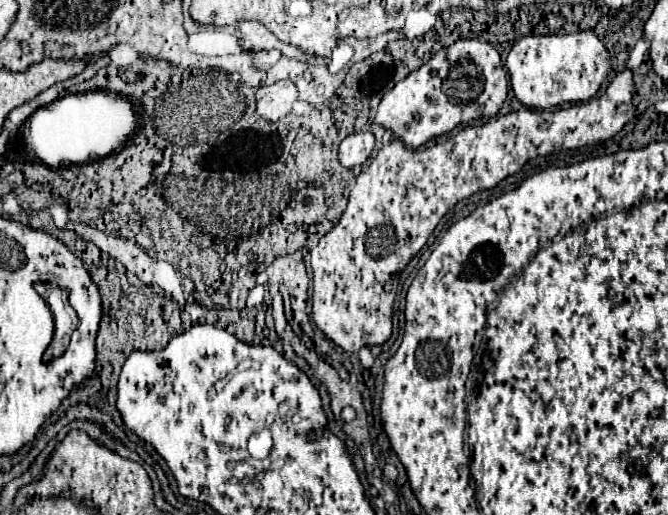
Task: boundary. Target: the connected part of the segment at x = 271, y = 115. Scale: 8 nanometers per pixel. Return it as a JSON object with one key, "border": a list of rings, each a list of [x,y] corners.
{"border":[[[281,79],[273,85],[259,87],[255,97],[257,97],[257,113],[267,121],[277,121],[279,117],[291,113],[293,103],[299,97],[299,91],[291,79]]]}

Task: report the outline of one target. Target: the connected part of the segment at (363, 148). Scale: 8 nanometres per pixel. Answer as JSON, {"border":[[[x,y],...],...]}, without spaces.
{"border":[[[359,131],[343,139],[339,145],[339,161],[345,167],[363,165],[375,147],[375,135],[371,131]]]}

